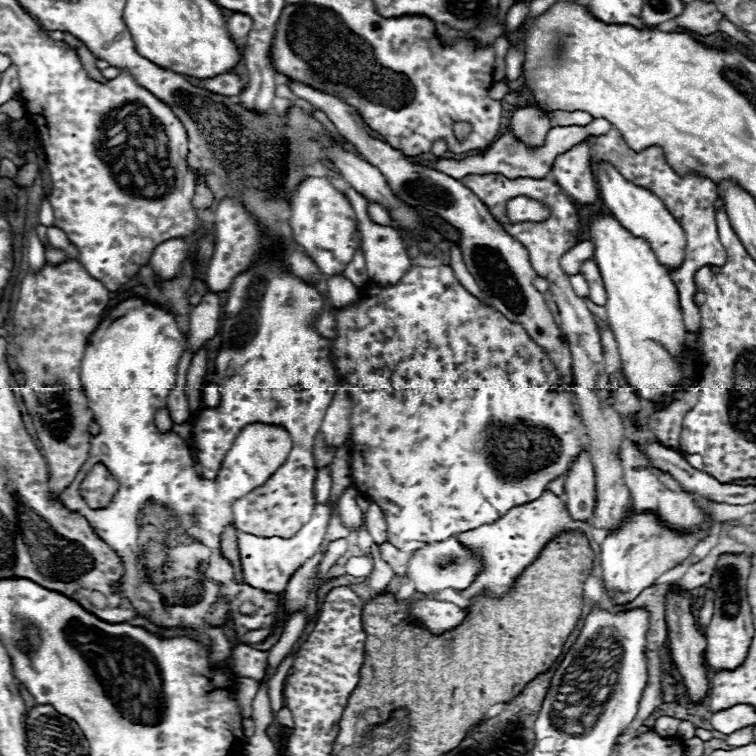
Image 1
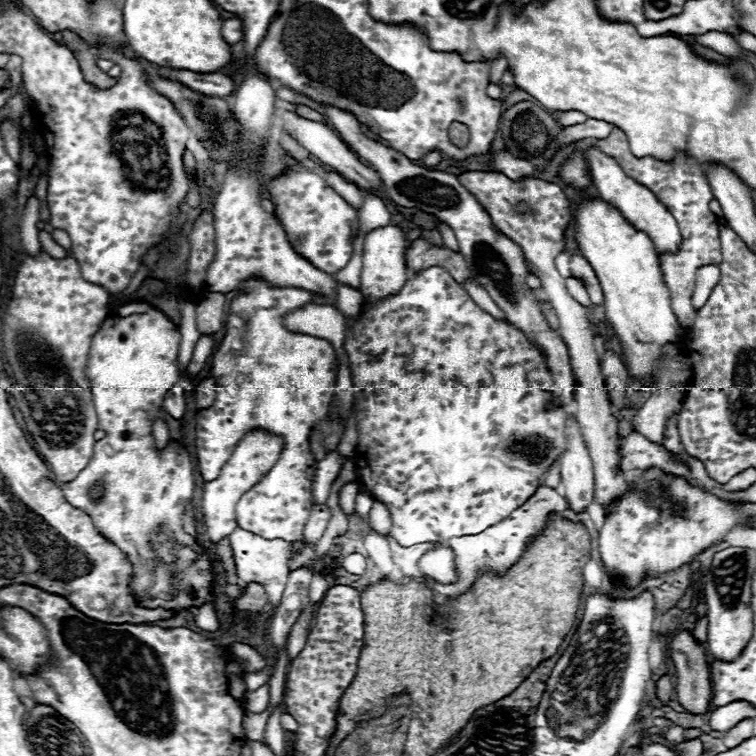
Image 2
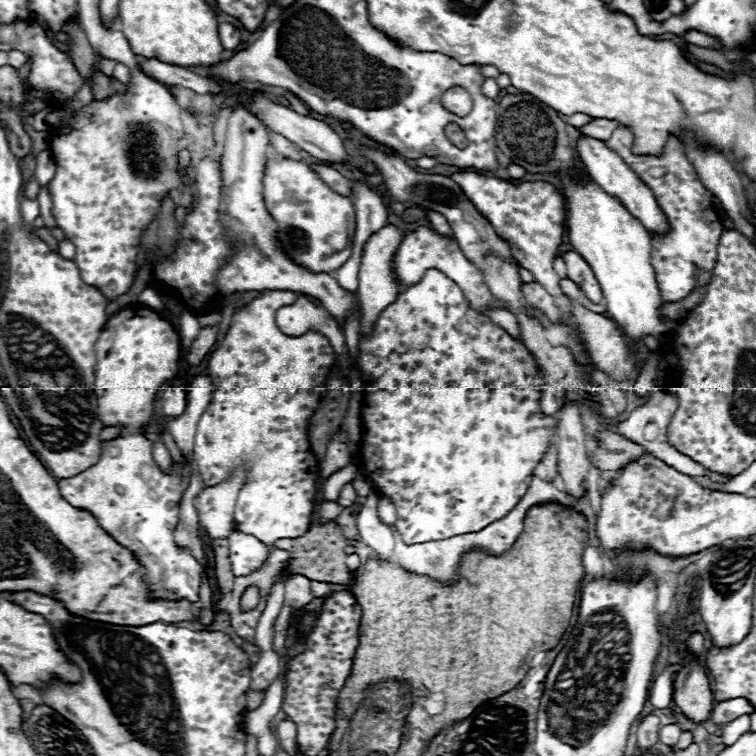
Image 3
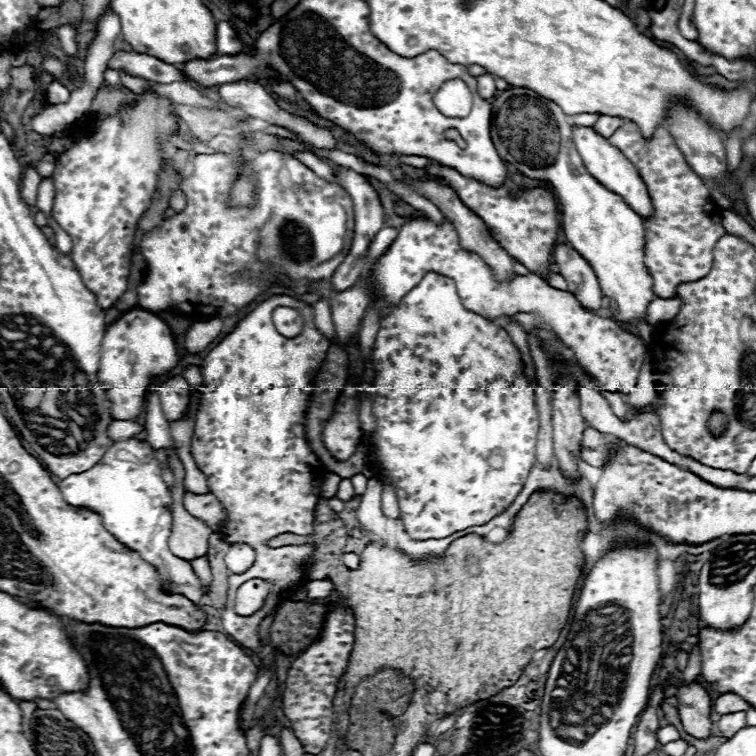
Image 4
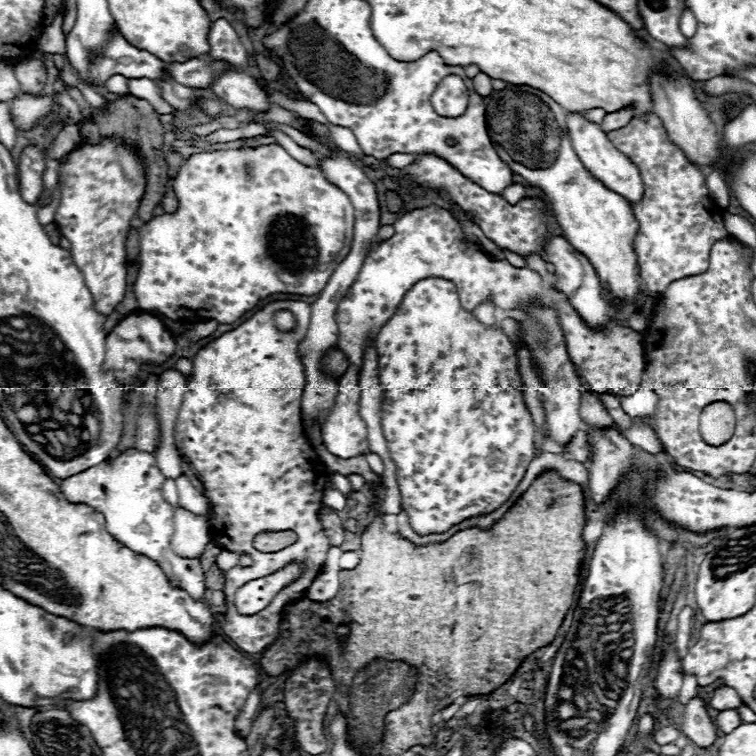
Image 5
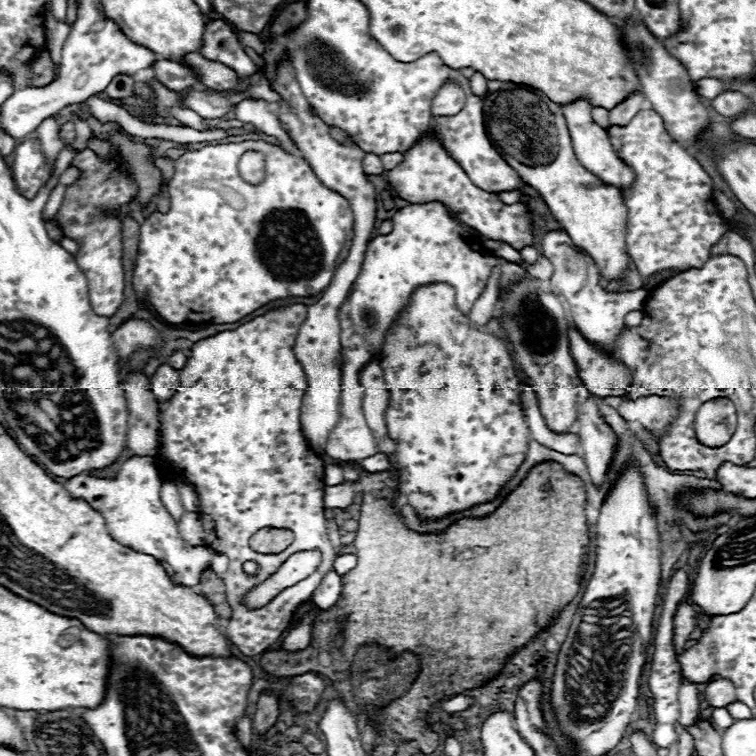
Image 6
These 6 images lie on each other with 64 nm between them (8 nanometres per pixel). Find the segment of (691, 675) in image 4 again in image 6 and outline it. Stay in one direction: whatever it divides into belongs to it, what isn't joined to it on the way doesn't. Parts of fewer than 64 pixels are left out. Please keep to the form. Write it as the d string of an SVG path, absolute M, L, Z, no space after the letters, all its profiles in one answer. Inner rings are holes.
M686 678L682 680L680 690L678 690L678 706L680 706L680 718L678 718L678 722L680 722L684 728L686 728L686 726L690 728L690 726L694 726L696 722L702 720L696 684L694 684L694 682L688 682Z

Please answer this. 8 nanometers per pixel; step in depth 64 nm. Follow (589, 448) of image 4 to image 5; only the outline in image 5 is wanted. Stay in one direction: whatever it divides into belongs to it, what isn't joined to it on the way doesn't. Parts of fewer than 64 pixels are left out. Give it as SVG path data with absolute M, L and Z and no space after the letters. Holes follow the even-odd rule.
M578 432L566 446L566 454L574 460L580 460L580 462L586 462L588 458L588 436L586 432Z

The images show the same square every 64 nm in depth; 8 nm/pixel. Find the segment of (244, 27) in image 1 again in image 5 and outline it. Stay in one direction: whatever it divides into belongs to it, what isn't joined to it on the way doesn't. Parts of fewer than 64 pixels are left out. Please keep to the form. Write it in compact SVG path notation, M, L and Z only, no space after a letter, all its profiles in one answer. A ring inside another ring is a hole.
M224 18L210 24L208 44L210 44L210 52L208 52L210 60L222 60L234 68L246 70L248 54L246 54L244 46L240 44L238 34Z

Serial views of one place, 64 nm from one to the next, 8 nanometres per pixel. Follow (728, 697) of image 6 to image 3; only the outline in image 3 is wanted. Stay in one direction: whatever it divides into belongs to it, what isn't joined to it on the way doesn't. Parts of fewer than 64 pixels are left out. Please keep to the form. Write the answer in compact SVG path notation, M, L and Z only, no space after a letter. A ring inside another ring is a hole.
M728 698L728 700L722 700L722 702L716 702L714 704L714 710L712 710L712 720L716 724L722 724L722 722L728 722L728 720L734 720L742 714L752 714L754 712L754 706L744 700L744 698Z

